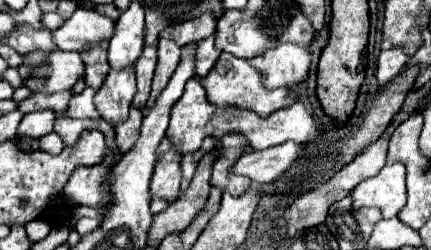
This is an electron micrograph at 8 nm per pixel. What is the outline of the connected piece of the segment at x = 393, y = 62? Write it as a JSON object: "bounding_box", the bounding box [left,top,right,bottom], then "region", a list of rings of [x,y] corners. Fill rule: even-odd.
{"bounding_box":[376,48,408,84],"region":[[[402,48],[382,50],[378,56],[378,68],[376,68],[378,84],[388,84],[388,80],[392,80],[392,76],[396,76],[396,72],[400,72],[400,68],[404,68],[406,62],[408,62],[408,56],[404,54]]]}

